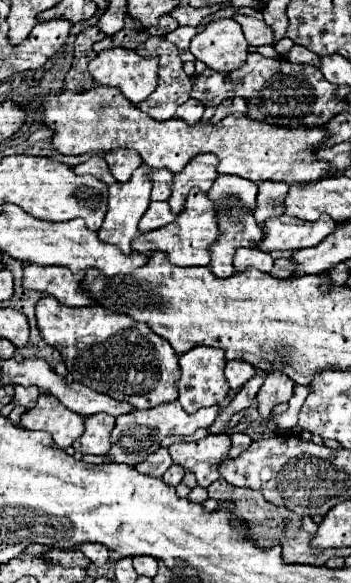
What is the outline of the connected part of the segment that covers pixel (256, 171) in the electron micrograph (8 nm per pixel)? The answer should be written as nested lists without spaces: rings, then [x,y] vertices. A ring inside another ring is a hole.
[[[94,85],[84,91],[68,91],[62,89],[58,93],[50,93],[40,99],[40,109],[42,109],[42,123],[52,131],[52,147],[62,153],[62,155],[82,155],[90,151],[110,151],[118,147],[134,149],[140,153],[142,161],[148,167],[156,169],[168,169],[172,173],[182,171],[186,163],[196,157],[198,153],[214,153],[220,163],[218,171],[228,173],[228,175],[238,175],[250,181],[286,181],[286,183],[310,183],[318,181],[324,175],[330,173],[330,165],[324,161],[314,159],[312,147],[322,143],[326,137],[324,129],[314,127],[314,129],[284,129],[284,127],[270,127],[268,123],[254,121],[246,117],[244,113],[232,113],[224,117],[220,123],[204,123],[198,121],[194,125],[188,125],[182,119],[168,119],[168,121],[154,121],[146,113],[142,113],[136,105],[132,105],[118,89],[106,87],[106,85]]]

